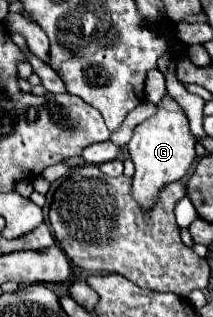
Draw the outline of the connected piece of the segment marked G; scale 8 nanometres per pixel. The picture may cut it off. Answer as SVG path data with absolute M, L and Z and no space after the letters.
M165 94L163 100L157 104L157 112L135 128L135 134L133 134L131 142L127 144L129 158L135 164L133 196L139 198L143 208L151 208L159 190L165 184L185 176L185 170L189 170L189 166L195 158L195 144L197 144L197 138L193 136L193 132L189 128L189 118L185 114L185 110L177 104L175 98Z

